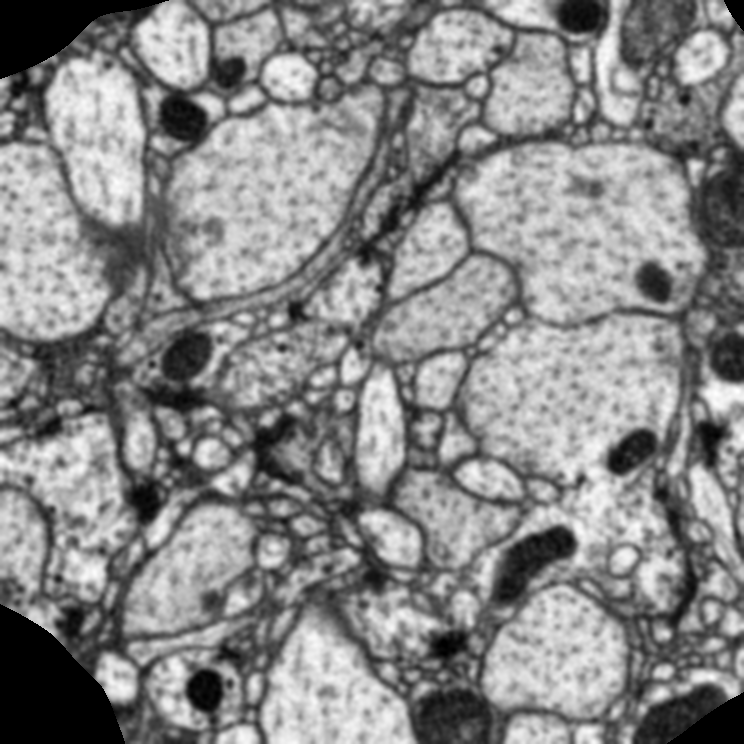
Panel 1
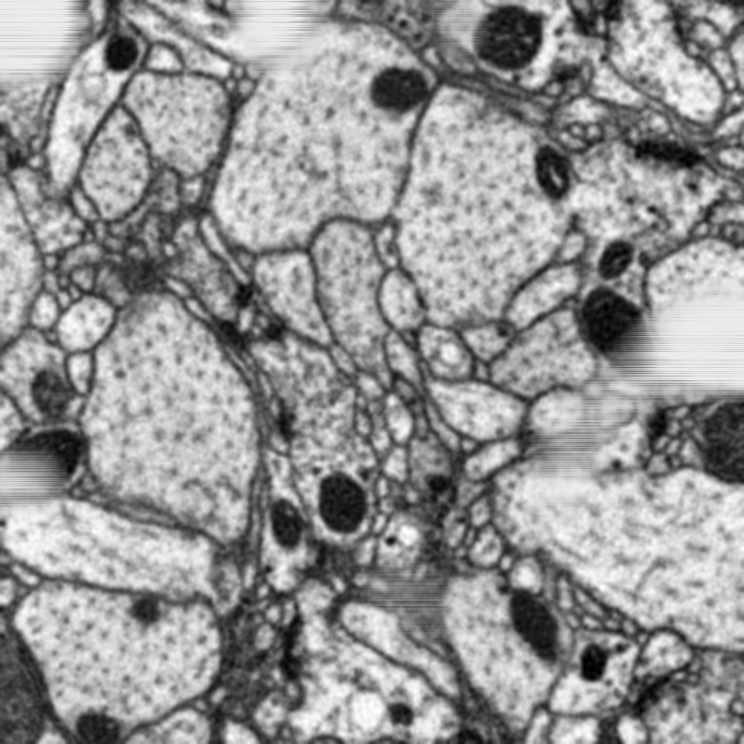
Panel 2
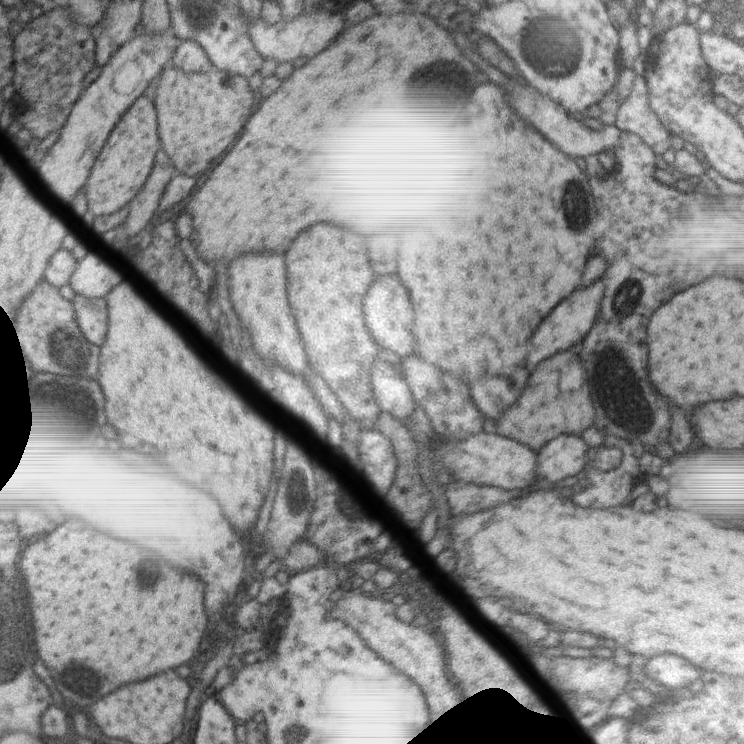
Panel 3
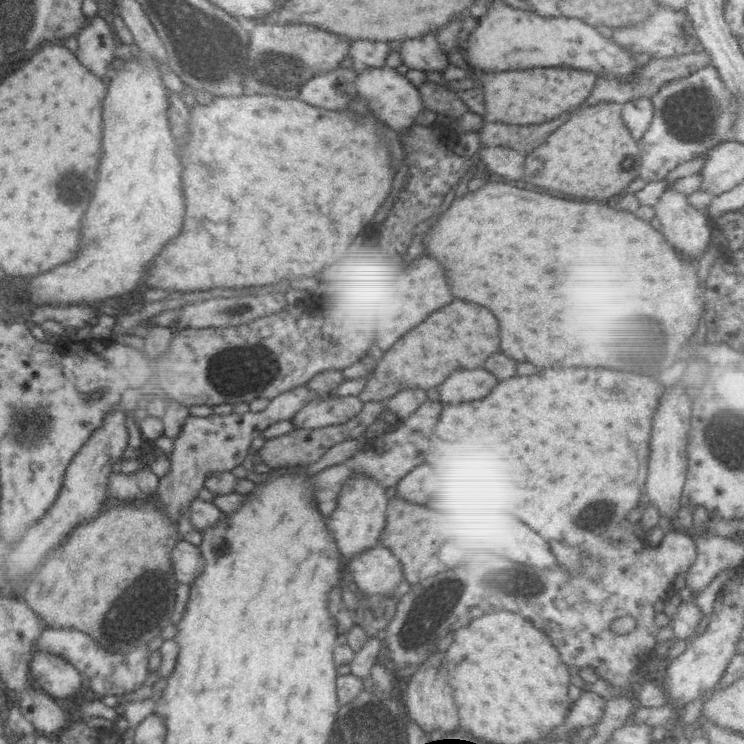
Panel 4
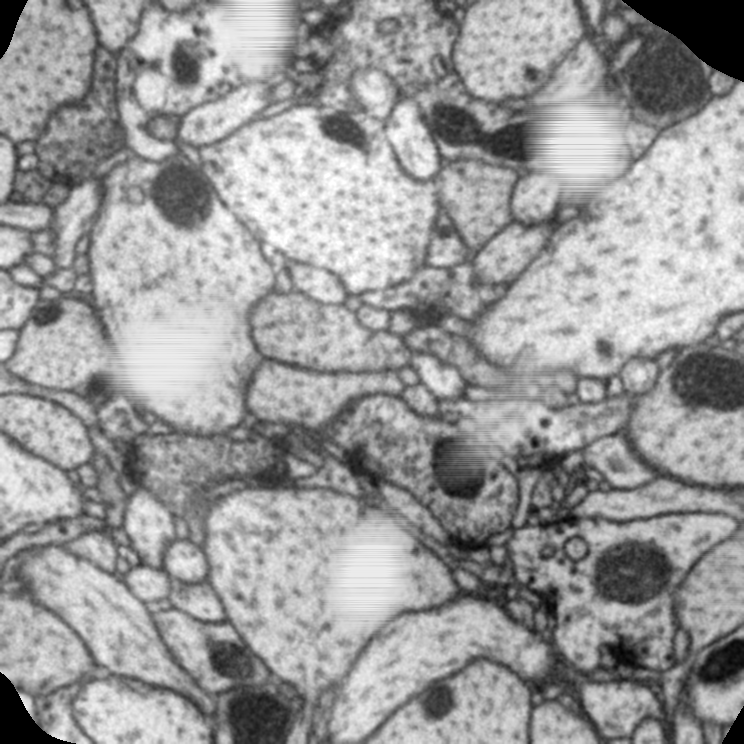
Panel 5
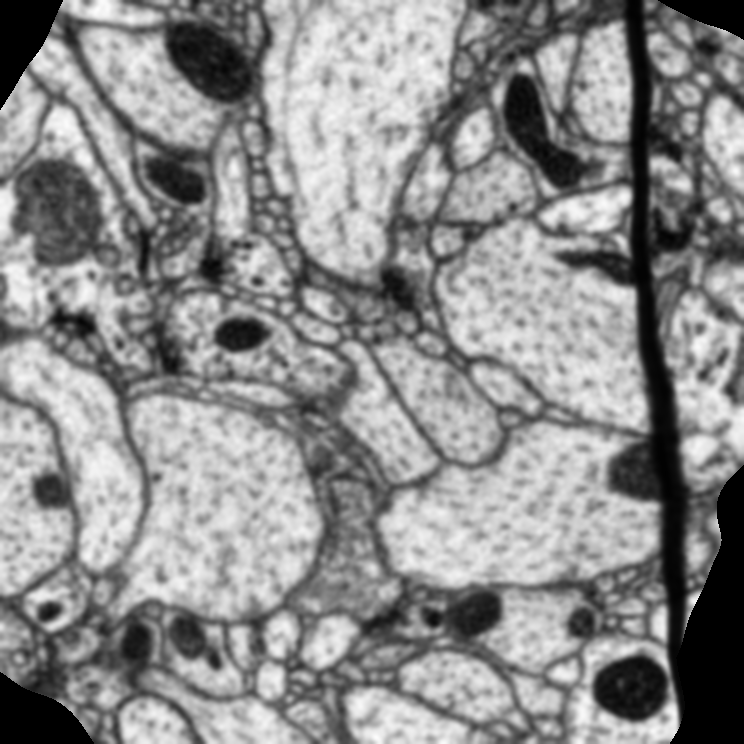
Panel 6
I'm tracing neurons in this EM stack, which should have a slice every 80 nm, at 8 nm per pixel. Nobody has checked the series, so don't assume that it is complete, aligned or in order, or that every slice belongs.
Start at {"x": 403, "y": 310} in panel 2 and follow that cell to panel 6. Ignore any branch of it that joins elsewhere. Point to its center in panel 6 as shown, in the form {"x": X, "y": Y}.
{"x": 502, "y": 386}

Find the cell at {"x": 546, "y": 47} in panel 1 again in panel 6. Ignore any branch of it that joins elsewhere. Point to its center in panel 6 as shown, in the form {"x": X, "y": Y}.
{"x": 534, "y": 627}

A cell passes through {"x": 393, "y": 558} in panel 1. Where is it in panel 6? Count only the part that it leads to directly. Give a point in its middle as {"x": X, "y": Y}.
{"x": 472, "y": 137}

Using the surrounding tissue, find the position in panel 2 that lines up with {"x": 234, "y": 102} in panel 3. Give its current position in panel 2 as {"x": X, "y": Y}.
{"x": 216, "y": 104}

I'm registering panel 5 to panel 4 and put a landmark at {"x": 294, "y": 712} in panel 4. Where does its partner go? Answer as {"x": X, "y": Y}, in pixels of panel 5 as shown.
{"x": 691, "y": 172}

